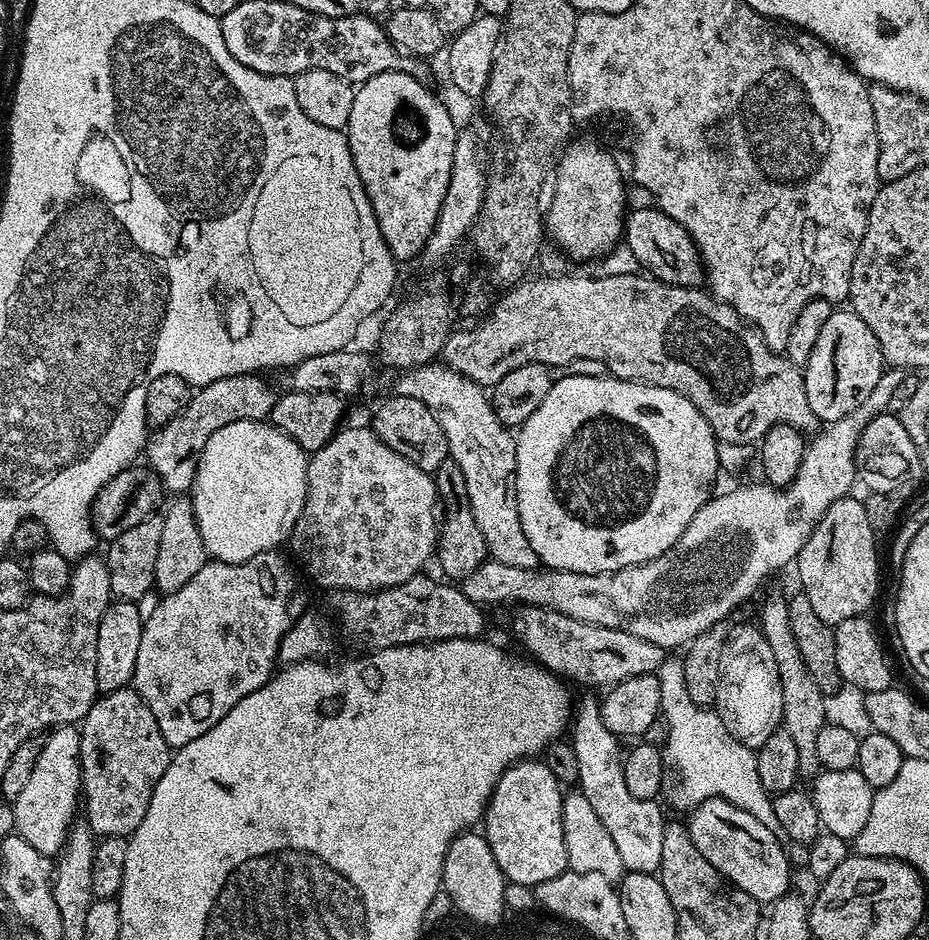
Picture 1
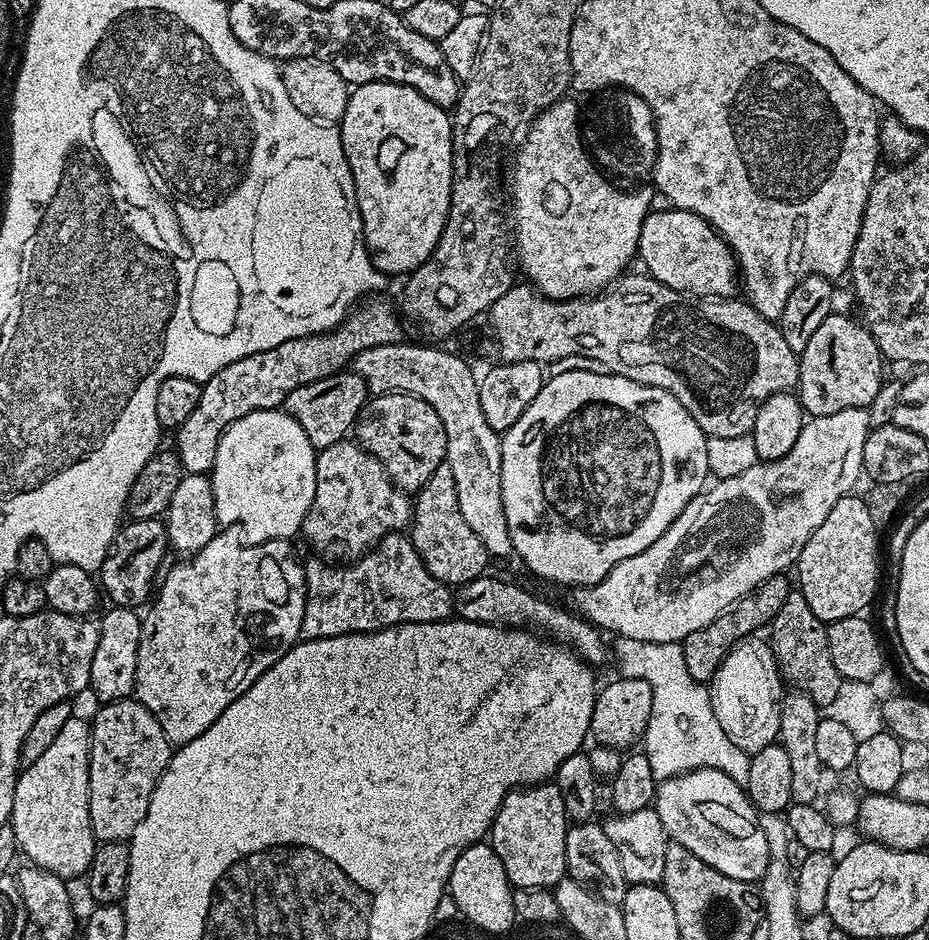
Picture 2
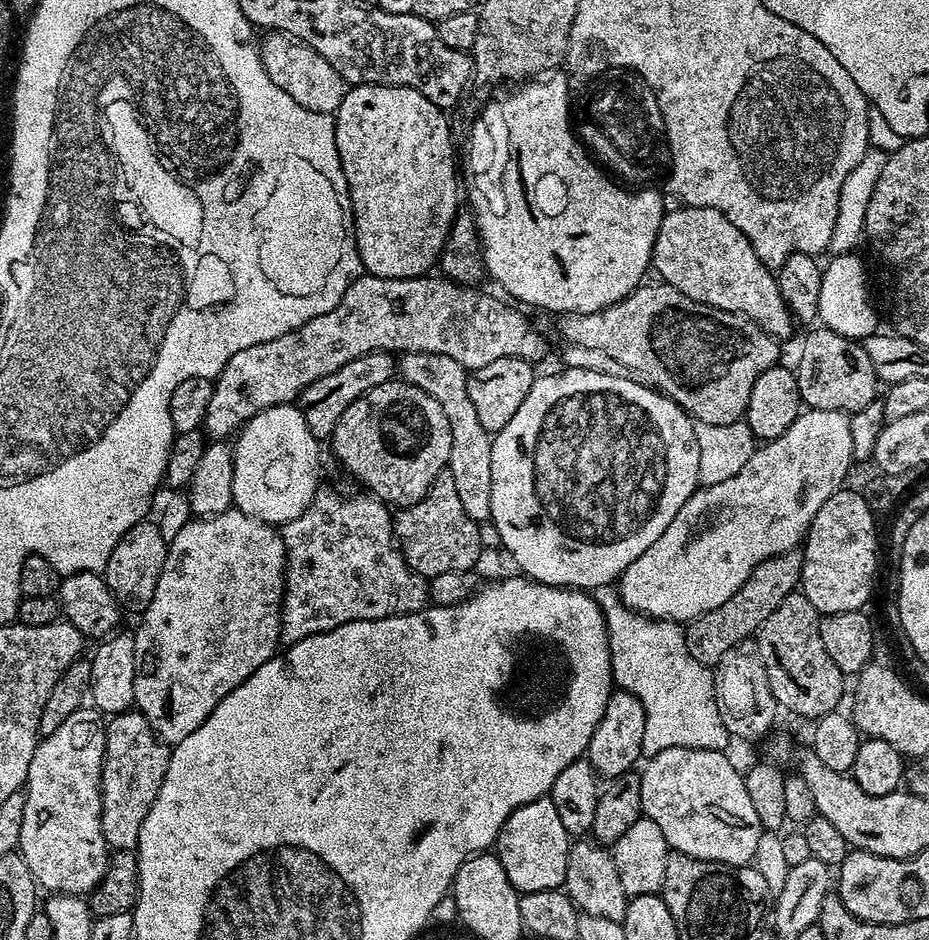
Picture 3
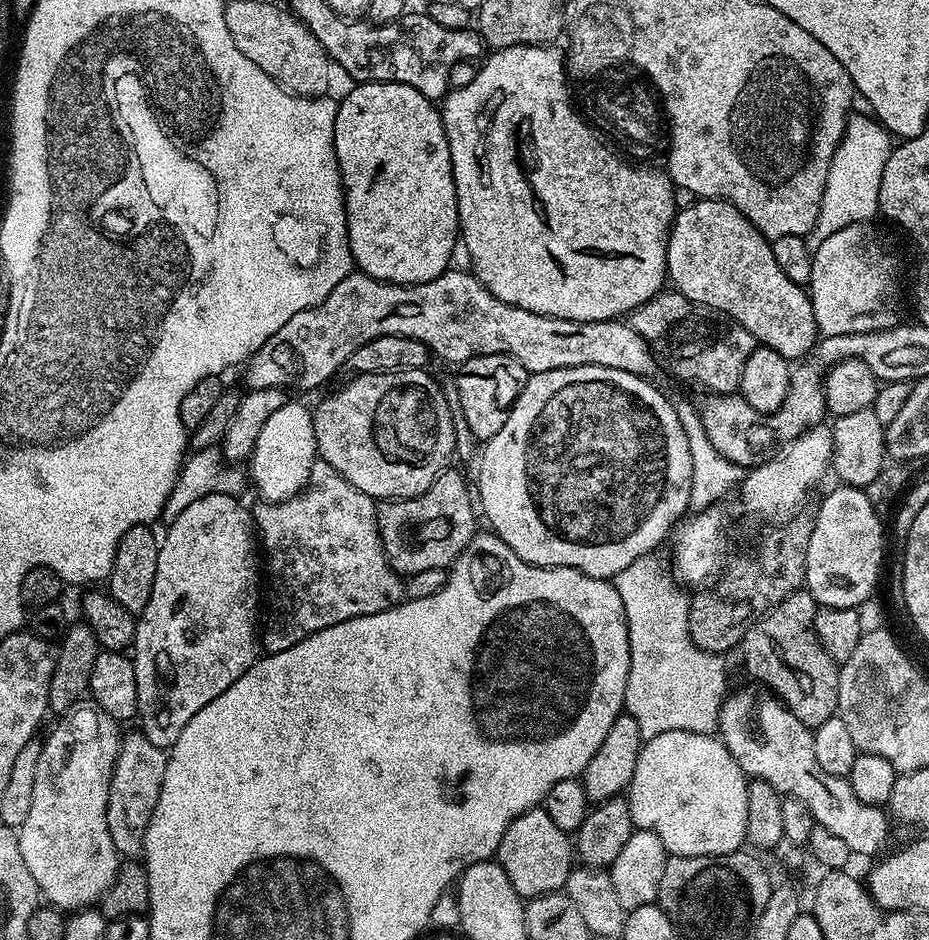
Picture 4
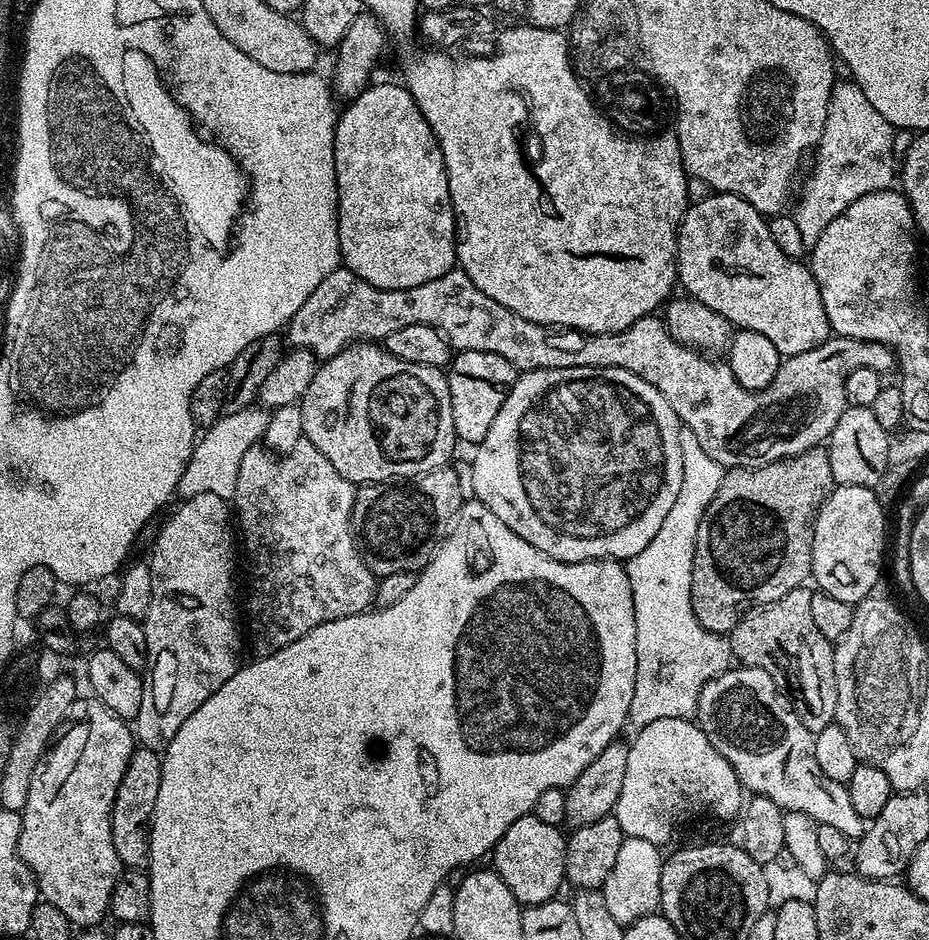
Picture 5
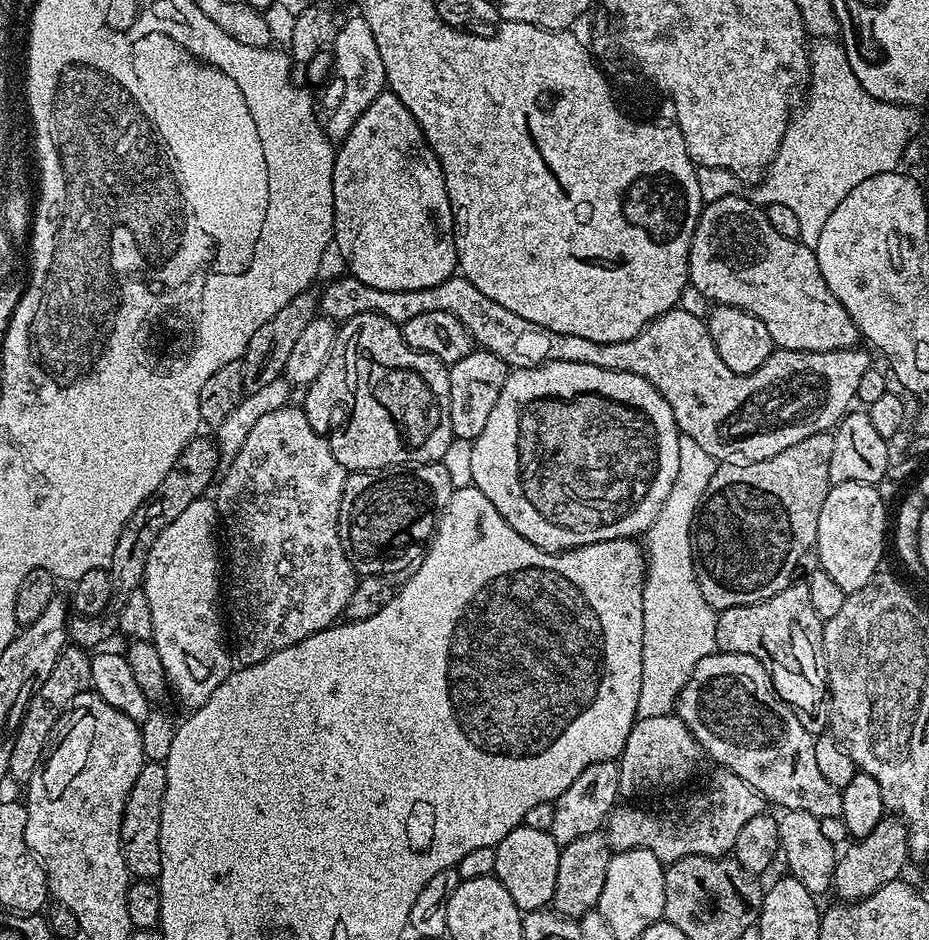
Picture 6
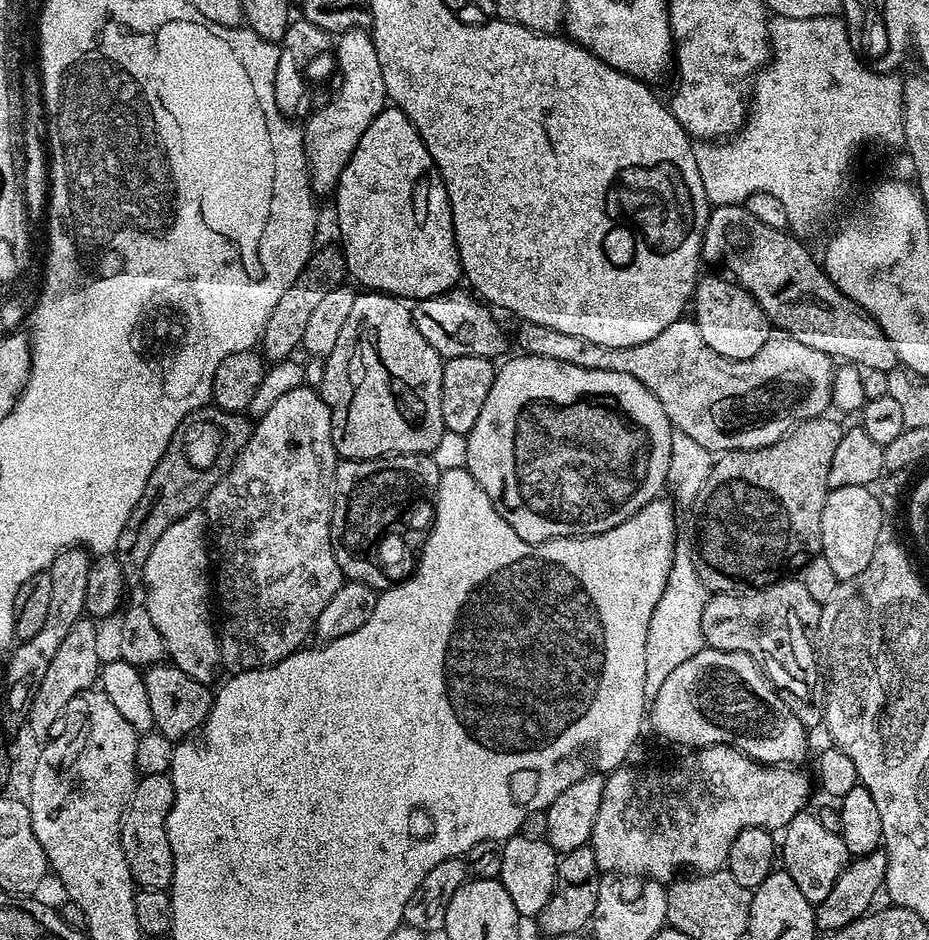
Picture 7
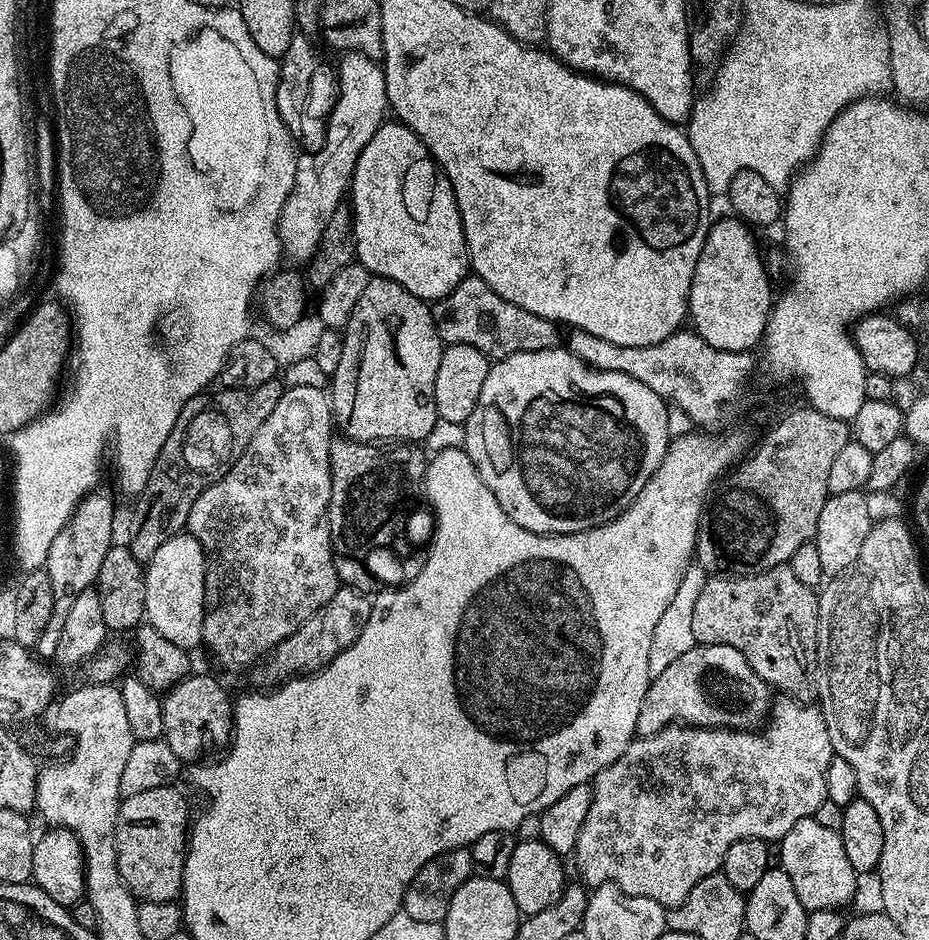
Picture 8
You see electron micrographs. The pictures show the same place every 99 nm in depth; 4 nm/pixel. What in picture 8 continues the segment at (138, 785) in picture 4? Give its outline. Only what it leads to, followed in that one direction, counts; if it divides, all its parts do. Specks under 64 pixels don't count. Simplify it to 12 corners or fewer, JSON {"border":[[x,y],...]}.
{"border":[[178,789],[116,815],[118,870],[137,901],[182,893],[190,815]]}

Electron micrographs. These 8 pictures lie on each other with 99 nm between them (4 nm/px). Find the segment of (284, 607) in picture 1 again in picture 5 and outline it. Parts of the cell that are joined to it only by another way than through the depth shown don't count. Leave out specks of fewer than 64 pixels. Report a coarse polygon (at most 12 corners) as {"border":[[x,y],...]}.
{"border":[[183,501],[147,561],[139,747],[241,667],[229,501]]}

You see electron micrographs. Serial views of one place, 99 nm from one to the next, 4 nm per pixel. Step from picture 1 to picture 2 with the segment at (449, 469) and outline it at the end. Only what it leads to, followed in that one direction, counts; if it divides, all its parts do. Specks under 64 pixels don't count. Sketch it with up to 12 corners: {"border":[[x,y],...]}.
{"border":[[440,464],[415,497],[410,539],[426,570],[449,586],[485,575]]}

